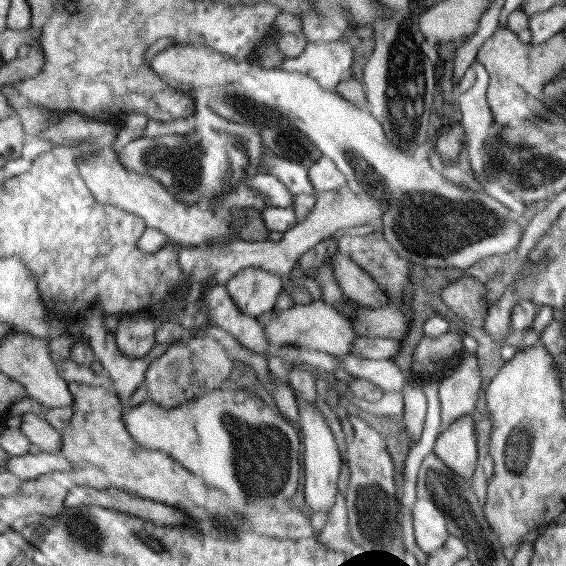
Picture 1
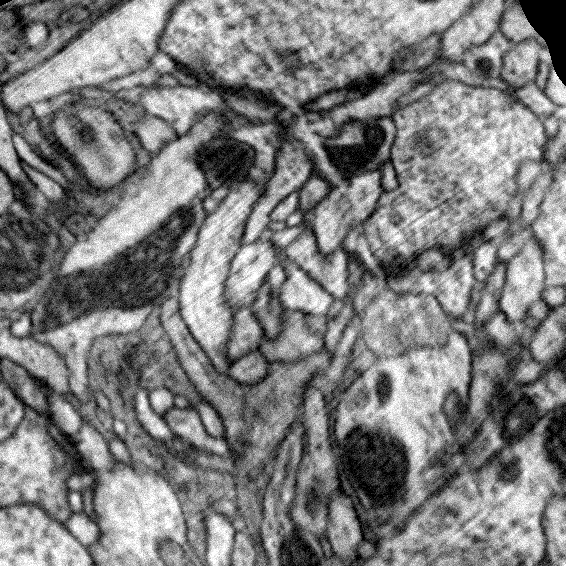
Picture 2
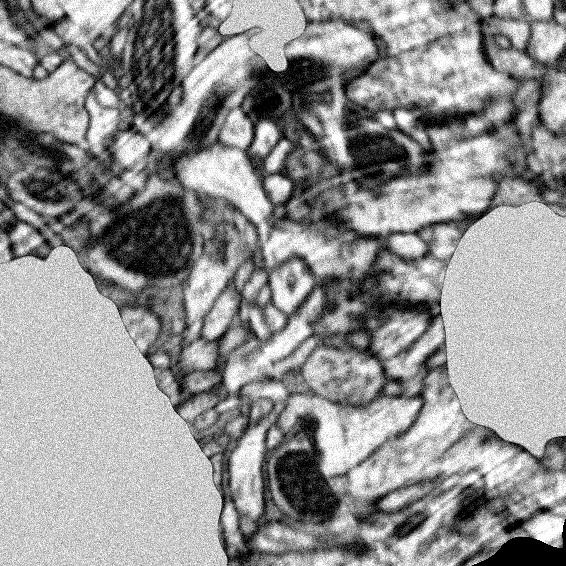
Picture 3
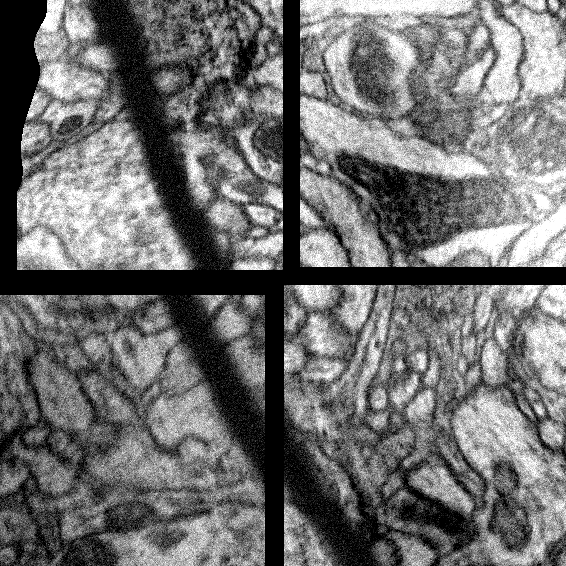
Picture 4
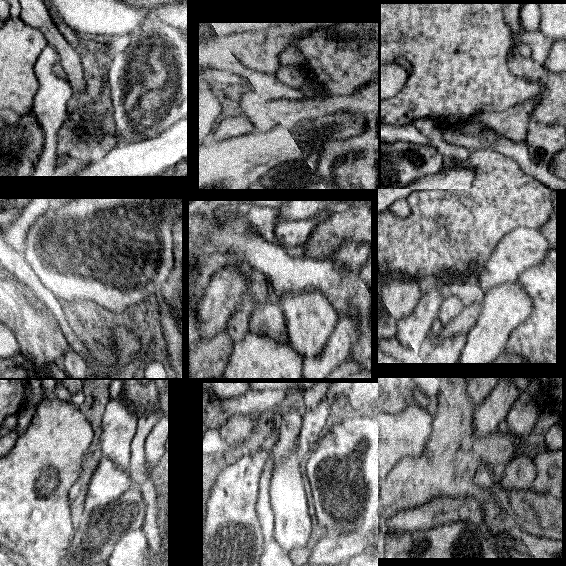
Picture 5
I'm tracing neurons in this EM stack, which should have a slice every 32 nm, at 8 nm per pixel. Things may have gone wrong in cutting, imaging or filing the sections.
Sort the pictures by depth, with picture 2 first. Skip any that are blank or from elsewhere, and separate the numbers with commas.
2, 4, 5, 1, 3

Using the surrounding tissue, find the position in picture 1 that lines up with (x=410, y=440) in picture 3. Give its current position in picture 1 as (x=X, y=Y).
(x=136, y=452)

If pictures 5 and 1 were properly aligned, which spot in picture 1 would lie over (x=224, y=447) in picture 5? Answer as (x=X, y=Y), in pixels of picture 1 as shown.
(x=378, y=407)

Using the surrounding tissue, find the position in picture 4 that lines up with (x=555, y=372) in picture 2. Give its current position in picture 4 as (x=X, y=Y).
(x=65, y=512)

